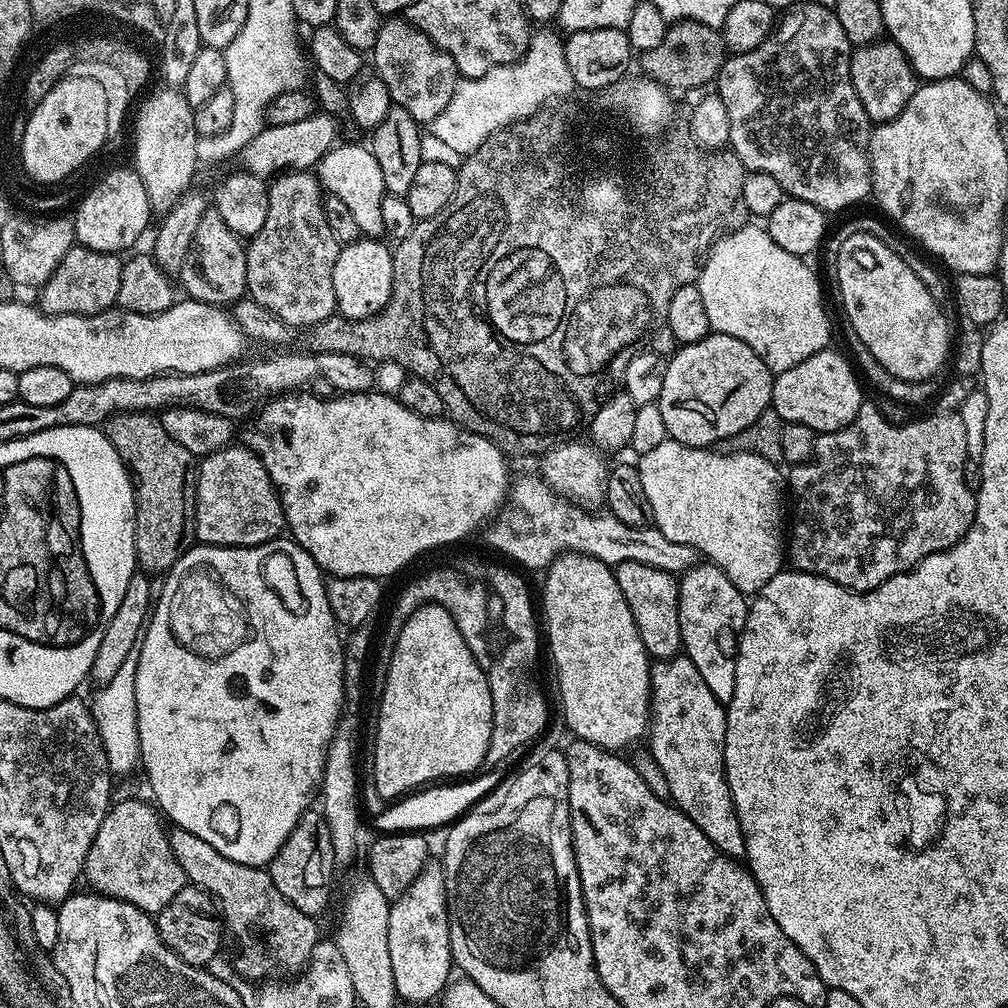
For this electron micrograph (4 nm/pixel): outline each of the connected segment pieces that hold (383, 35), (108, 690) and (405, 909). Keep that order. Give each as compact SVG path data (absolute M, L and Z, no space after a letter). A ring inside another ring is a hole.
M414 27L408 32L408 48L402 44L406 44L402 34L378 29L378 38L370 53L371 67L382 78L382 82L386 82L386 90L395 107L406 110L406 114L410 114L417 124L431 125L432 120L446 110L446 102L450 102L456 89L458 73L454 58L437 48L432 40Z
M139 651L130 653L126 662L115 671L114 676L105 684L99 685L90 699L93 722L96 723L101 745L108 755L108 764L113 773L128 772L137 767L140 758L140 734L138 698L136 697L136 675L138 674Z
M440 866L432 867L423 870L399 900L391 901L390 966L394 966L396 995L408 1004L424 1004L435 996L437 999L448 987L454 972L444 870Z

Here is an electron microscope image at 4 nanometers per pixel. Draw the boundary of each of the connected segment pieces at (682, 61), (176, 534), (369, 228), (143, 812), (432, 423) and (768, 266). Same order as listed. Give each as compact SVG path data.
M697 20L675 21L669 25L662 43L641 53L640 64L649 79L663 84L669 91L694 90L713 83L728 57L723 33Z
M115 412L108 417L102 431L114 446L117 454L123 458L134 481L134 491L136 493L136 559L139 567L150 574L153 574L152 572L167 573L169 568L176 565L178 558L182 558L182 554L187 552L194 544L196 534L196 468L194 467L194 457L190 454L190 450L186 450L186 446L178 446L178 442L174 442L174 438L170 438L170 434L166 434L166 426L162 426L159 415L152 412Z
M337 143L316 163L314 175L328 196L338 198L338 202L342 202L350 210L354 222L358 222L365 237L384 236L381 202L386 193L382 182L382 170L378 167L378 158L374 158L371 147Z
M124 800L121 804L116 802L111 805L94 835L82 872L86 878L88 875L89 882L97 887L95 889L99 893L112 896L116 900L125 900L135 908L155 914L161 912L186 887L186 877L172 849L169 833L164 833L164 828L160 825L161 813L151 803L148 804L143 804L140 800Z
M369 390L337 394L330 400L323 400L311 394L285 394L265 404L259 413L259 420L260 432L264 437L254 444L254 448L260 461L268 468L270 478L280 494L287 531L291 539L311 554L321 570L332 576L392 576L395 572L402 571L411 560L418 559L423 552L440 548L443 544L456 544L459 540L466 539L475 528L483 529L505 507L510 496L508 464L504 461L507 459L493 440L462 428L448 418L422 418L406 410L406 406L402 406L395 395Z
M745 226L737 232L727 233L713 243L700 269L698 287L706 305L706 318L710 318L711 331L730 334L730 338L746 342L746 346L750 346L775 374L790 370L792 366L825 351L829 347L828 339L834 336L834 328L824 309L820 280L804 265L807 263L788 250L782 250L763 227L752 227Z

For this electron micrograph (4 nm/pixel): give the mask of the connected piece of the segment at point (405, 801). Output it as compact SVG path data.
M519 744L512 748L510 754L502 762L496 763L492 768L470 779L432 784L391 803L385 811L374 818L374 824L378 828L376 830L384 834L394 834L398 831L427 832L426 830L430 828L438 828L442 825L445 827L447 824L453 823L473 804L500 785L507 776L508 770L517 767L519 762L527 757L529 750L529 745Z

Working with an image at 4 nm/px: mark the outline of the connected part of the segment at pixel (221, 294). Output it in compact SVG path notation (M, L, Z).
M209 207L206 214L202 214L202 223L198 230L194 230L194 242L186 250L186 262L182 262L178 273L179 283L189 297L201 300L207 304L231 306L245 295L246 282L246 244L241 237L222 222L222 214L218 214L216 207Z

